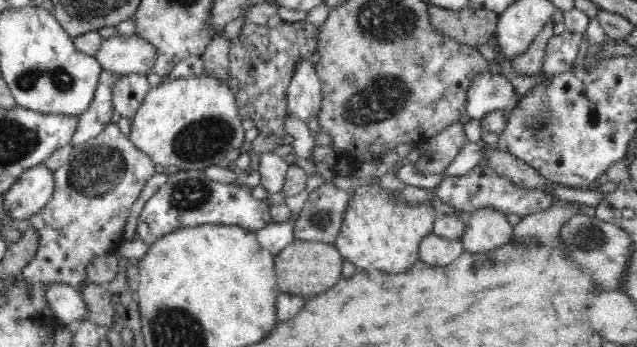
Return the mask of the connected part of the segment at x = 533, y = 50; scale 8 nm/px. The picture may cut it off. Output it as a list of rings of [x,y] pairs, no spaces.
[[[550,20],[523,55],[509,59],[512,67],[517,72],[526,75],[539,75],[539,73],[542,72],[546,55],[545,49],[547,49],[549,39],[554,35],[554,28],[555,25],[553,21]]]

